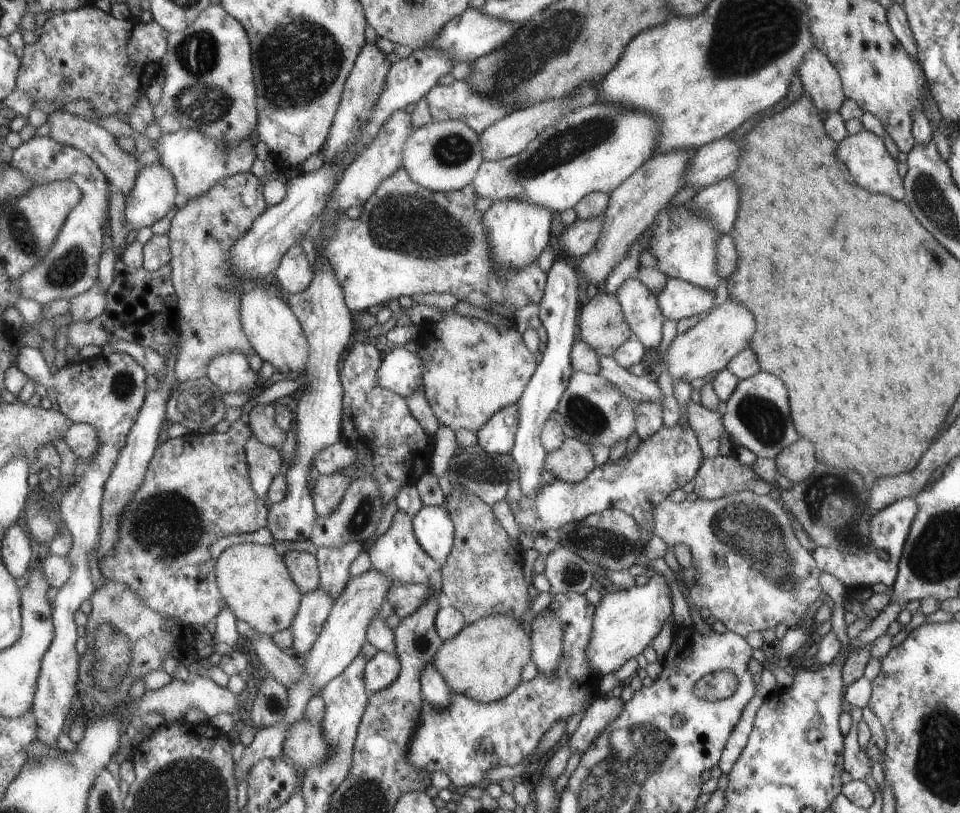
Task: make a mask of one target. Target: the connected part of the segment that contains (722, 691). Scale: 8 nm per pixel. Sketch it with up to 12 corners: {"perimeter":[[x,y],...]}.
{"perimeter":[[715,670],[697,680],[697,698],[729,698],[737,678],[729,670]]}

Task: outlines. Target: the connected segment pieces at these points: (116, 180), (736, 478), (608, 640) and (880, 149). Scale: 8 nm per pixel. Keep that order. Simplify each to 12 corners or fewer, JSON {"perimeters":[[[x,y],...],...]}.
{"perimeters":[[[50,114],[48,137],[83,150],[123,194],[135,188],[137,156],[81,116]],[[734,454],[702,458],[693,476],[701,500],[772,487]],[[661,574],[602,593],[585,648],[599,675],[641,652],[671,615]],[[865,130],[837,144],[837,160],[855,184],[895,200],[905,197],[880,138]]]}

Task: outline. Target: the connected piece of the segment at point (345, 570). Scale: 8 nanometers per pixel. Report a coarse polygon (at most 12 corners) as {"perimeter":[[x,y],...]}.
{"perimeter":[[361,543],[320,548],[320,587],[337,600],[351,579]]}

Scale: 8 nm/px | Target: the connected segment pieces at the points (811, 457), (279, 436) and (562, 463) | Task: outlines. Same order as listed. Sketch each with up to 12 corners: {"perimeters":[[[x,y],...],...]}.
{"perimeters":[[[795,440],[775,456],[777,475],[797,483],[816,467],[815,446]],[[276,406],[250,410],[252,432],[267,446],[281,448],[287,432],[277,426]],[[565,438],[545,454],[544,470],[564,482],[594,467],[590,448]]]}

